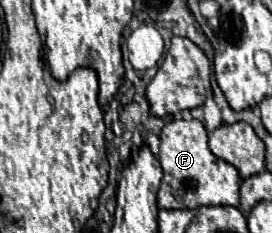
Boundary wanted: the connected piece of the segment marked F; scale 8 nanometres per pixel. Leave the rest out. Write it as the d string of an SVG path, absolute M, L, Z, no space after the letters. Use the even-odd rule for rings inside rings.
M173 119L161 129L159 165L163 169L157 203L163 209L197 209L203 205L239 207L239 173L233 165L215 157L207 147L207 131L197 119Z

